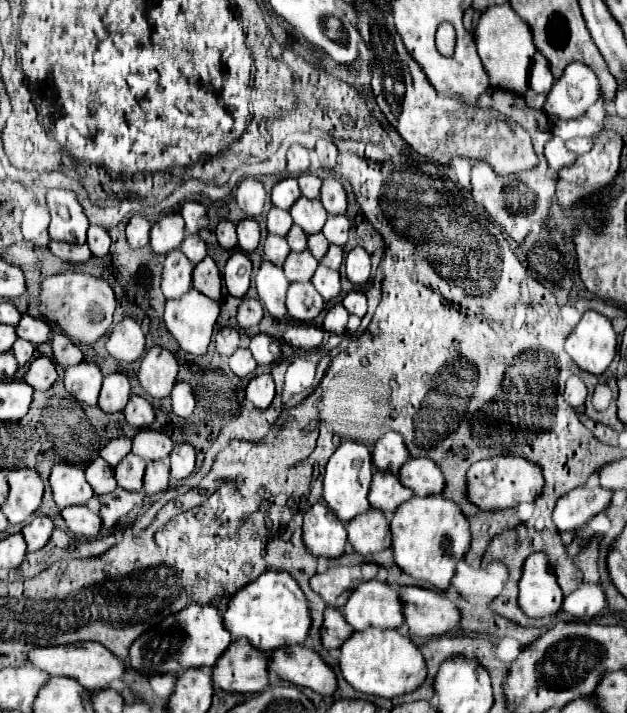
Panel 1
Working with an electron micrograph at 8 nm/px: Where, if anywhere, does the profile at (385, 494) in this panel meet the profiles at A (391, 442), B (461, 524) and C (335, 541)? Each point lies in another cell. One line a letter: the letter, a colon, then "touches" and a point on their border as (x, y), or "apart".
A: touches (386, 471)
B: touches (401, 504)
C: apart

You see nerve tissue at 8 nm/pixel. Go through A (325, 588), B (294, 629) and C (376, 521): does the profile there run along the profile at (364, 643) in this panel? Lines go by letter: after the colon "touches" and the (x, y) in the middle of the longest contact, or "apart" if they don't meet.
A: apart
B: apart
C: apart

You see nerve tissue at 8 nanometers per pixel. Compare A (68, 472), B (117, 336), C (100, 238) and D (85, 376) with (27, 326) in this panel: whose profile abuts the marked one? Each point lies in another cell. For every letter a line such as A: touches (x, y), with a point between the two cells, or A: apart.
A: apart
B: apart
C: apart
D: apart

